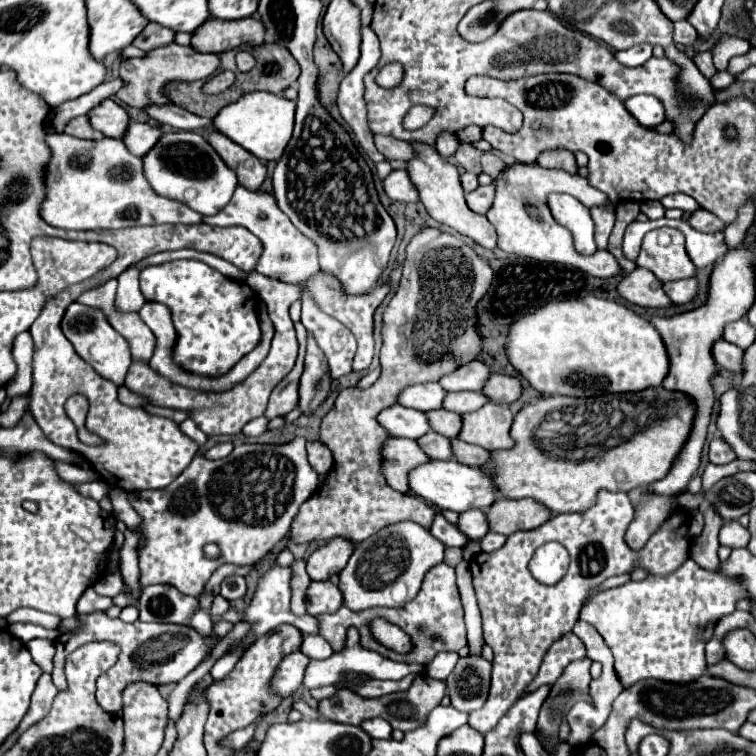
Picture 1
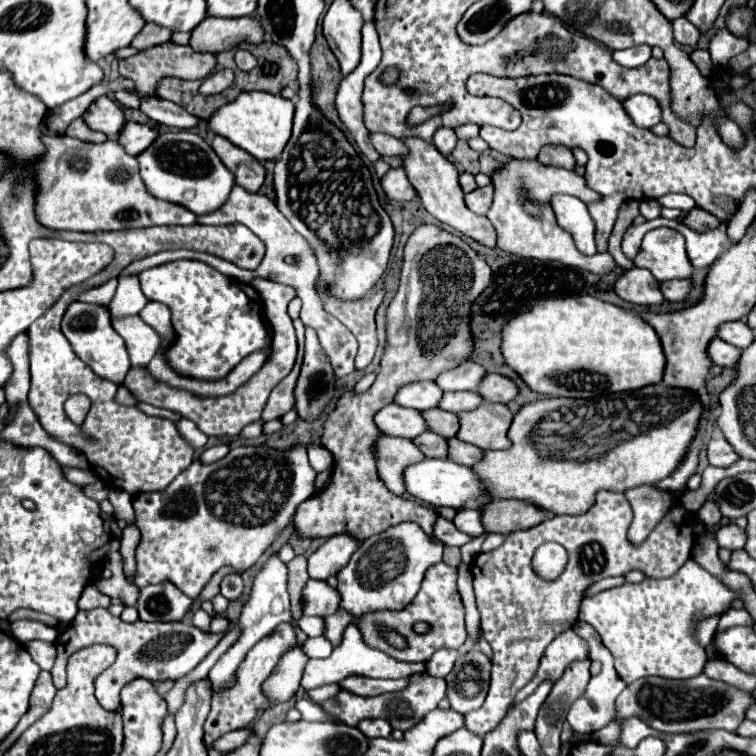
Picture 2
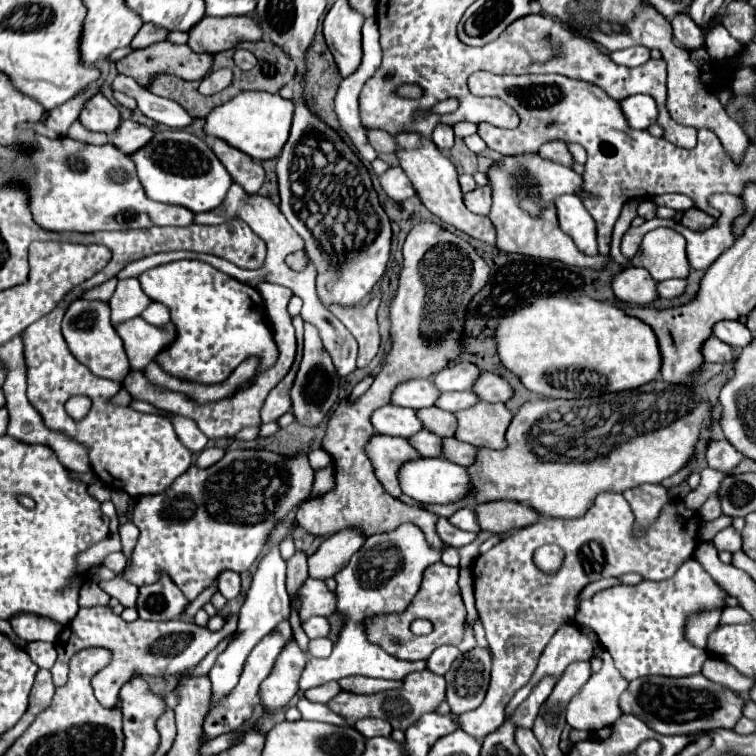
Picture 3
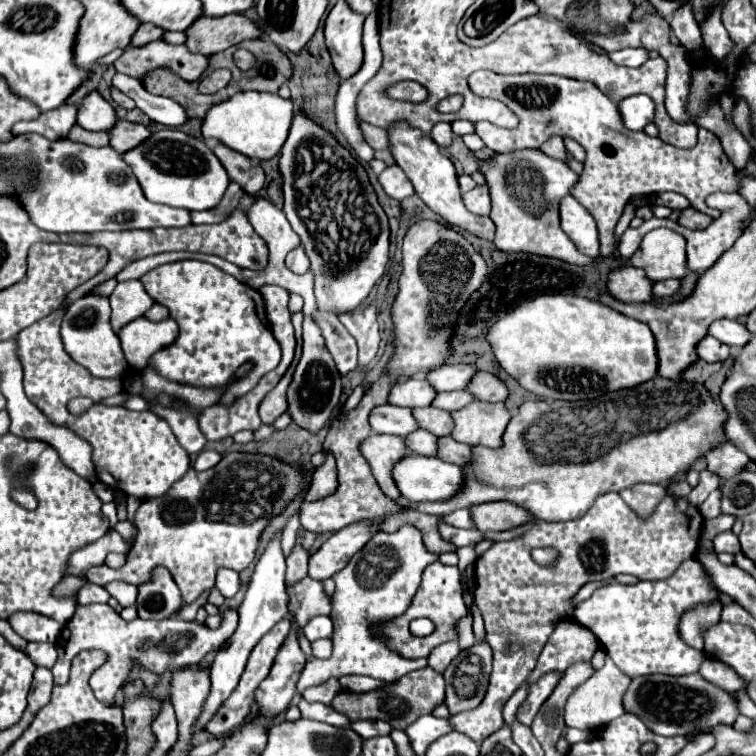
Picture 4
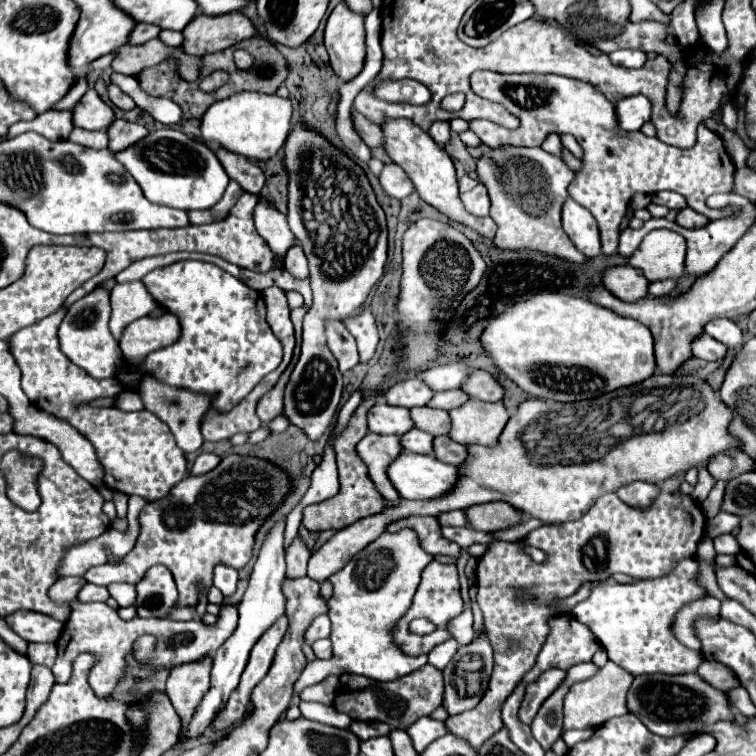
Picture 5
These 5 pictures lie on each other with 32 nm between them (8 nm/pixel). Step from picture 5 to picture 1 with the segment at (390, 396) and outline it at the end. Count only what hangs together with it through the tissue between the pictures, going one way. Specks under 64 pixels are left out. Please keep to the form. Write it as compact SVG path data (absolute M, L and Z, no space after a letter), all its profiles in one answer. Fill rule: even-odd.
M424 382L424 384L416 384L416 386L408 386L400 392L398 404L400 406L412 406L414 410L420 412L428 412L428 410L436 410L442 406L442 400L446 396L446 390L442 390L440 384L436 382ZM422 404L432 404L432 406L422 406Z

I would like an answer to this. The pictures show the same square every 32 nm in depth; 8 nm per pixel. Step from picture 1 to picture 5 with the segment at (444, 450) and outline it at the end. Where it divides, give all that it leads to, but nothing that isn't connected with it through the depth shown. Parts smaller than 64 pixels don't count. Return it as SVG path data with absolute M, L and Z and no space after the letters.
M412 428L408 434L402 434L400 436L400 444L408 452L432 454L432 436L428 432L418 430L418 428Z

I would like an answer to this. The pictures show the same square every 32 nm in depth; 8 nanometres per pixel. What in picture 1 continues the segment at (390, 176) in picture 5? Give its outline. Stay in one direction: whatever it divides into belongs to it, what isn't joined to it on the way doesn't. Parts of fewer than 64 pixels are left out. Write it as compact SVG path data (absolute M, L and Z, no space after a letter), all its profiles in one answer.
M392 170L384 178L384 190L392 200L398 202L418 202L418 192L408 178L406 170Z

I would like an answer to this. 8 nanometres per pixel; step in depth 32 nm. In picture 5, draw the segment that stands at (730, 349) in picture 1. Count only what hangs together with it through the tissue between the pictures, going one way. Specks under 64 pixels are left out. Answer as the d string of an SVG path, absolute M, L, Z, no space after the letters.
M700 334L700 338L692 342L692 356L702 358L702 360L718 360L726 356L726 346L706 334Z

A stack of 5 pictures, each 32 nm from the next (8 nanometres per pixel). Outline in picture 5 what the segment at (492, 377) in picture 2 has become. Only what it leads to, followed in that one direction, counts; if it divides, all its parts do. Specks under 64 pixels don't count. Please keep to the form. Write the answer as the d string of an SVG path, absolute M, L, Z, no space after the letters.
M472 370L472 374L468 374L468 378L464 380L462 390L470 398L478 398L486 402L498 402L504 396L502 386L484 370Z

